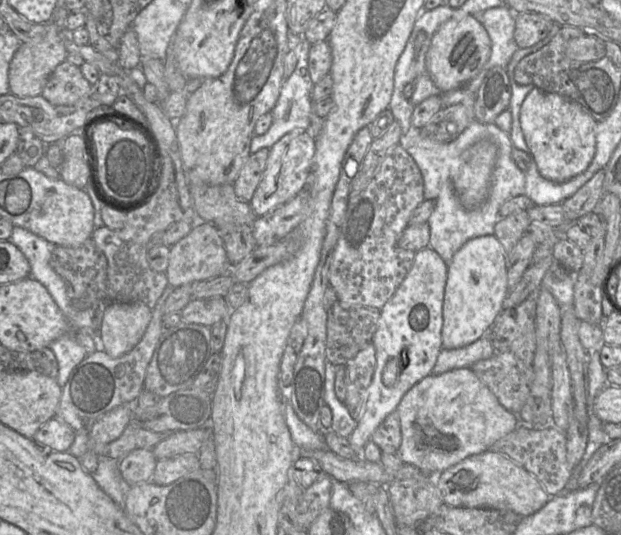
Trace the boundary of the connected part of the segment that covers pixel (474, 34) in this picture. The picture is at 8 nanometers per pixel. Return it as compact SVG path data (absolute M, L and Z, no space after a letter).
M477 16L449 19L434 33L426 54L426 69L442 93L459 88L473 79L488 61L491 52L489 35Z

